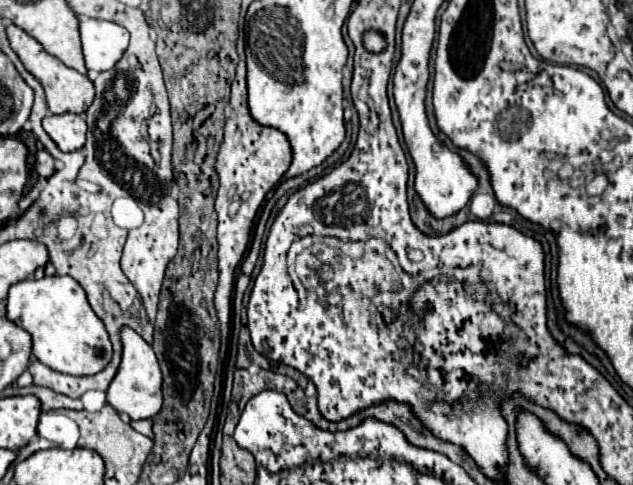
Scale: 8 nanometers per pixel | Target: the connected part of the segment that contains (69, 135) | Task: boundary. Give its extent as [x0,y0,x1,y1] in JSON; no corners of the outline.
[43,112,87,152]

